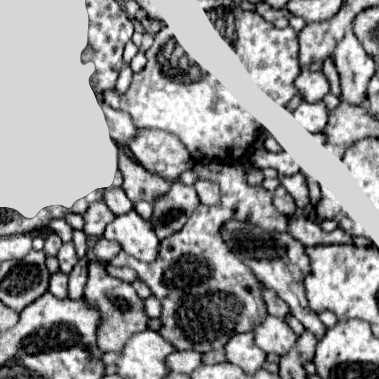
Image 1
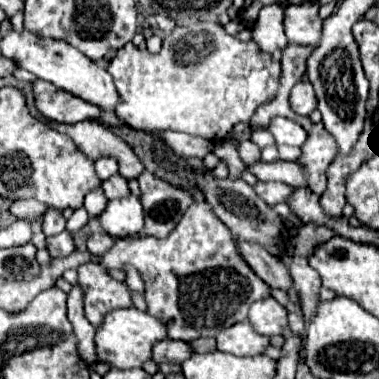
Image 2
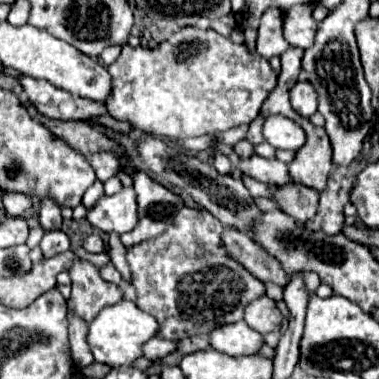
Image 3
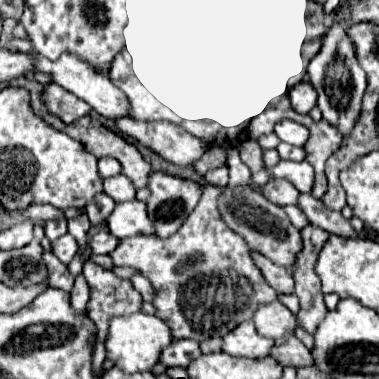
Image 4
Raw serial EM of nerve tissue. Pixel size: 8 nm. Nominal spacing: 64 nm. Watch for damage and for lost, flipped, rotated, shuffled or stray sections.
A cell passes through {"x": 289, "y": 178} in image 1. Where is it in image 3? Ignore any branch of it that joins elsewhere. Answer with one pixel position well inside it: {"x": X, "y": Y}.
{"x": 272, "y": 172}

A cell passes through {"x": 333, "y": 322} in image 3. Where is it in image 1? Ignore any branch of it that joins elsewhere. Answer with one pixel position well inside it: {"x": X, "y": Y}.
{"x": 349, "y": 358}

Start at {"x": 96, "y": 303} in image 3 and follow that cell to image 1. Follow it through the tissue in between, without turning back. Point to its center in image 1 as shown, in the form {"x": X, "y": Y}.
{"x": 122, "y": 315}

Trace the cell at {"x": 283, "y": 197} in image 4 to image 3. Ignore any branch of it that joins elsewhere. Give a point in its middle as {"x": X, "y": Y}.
{"x": 256, "y": 188}

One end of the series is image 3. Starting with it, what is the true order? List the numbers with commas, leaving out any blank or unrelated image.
3, 2, 4, 1

